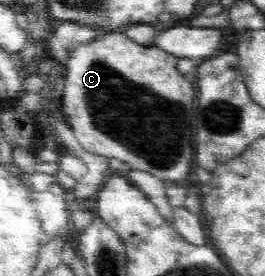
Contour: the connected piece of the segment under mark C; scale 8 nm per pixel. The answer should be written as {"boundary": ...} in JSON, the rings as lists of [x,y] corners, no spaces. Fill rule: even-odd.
{"boundary":[[[109,32],[96,37],[88,44],[78,45],[69,52],[65,62],[67,74],[59,110],[73,130],[78,144],[90,154],[116,158],[126,162],[131,170],[148,172],[158,180],[180,182],[192,170],[192,106],[194,86],[177,71],[178,56],[162,48],[144,46],[134,42],[124,33]]]}

